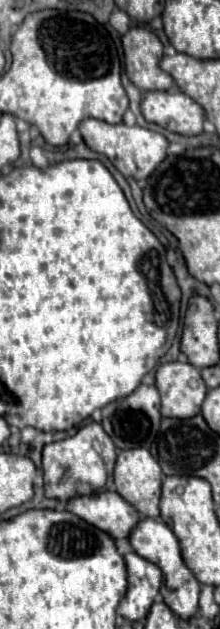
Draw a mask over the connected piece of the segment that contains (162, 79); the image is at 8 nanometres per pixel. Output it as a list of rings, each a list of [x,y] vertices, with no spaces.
[[[131,28],[123,38],[125,72],[139,90],[169,90],[173,78],[159,68],[163,44],[147,28]]]

